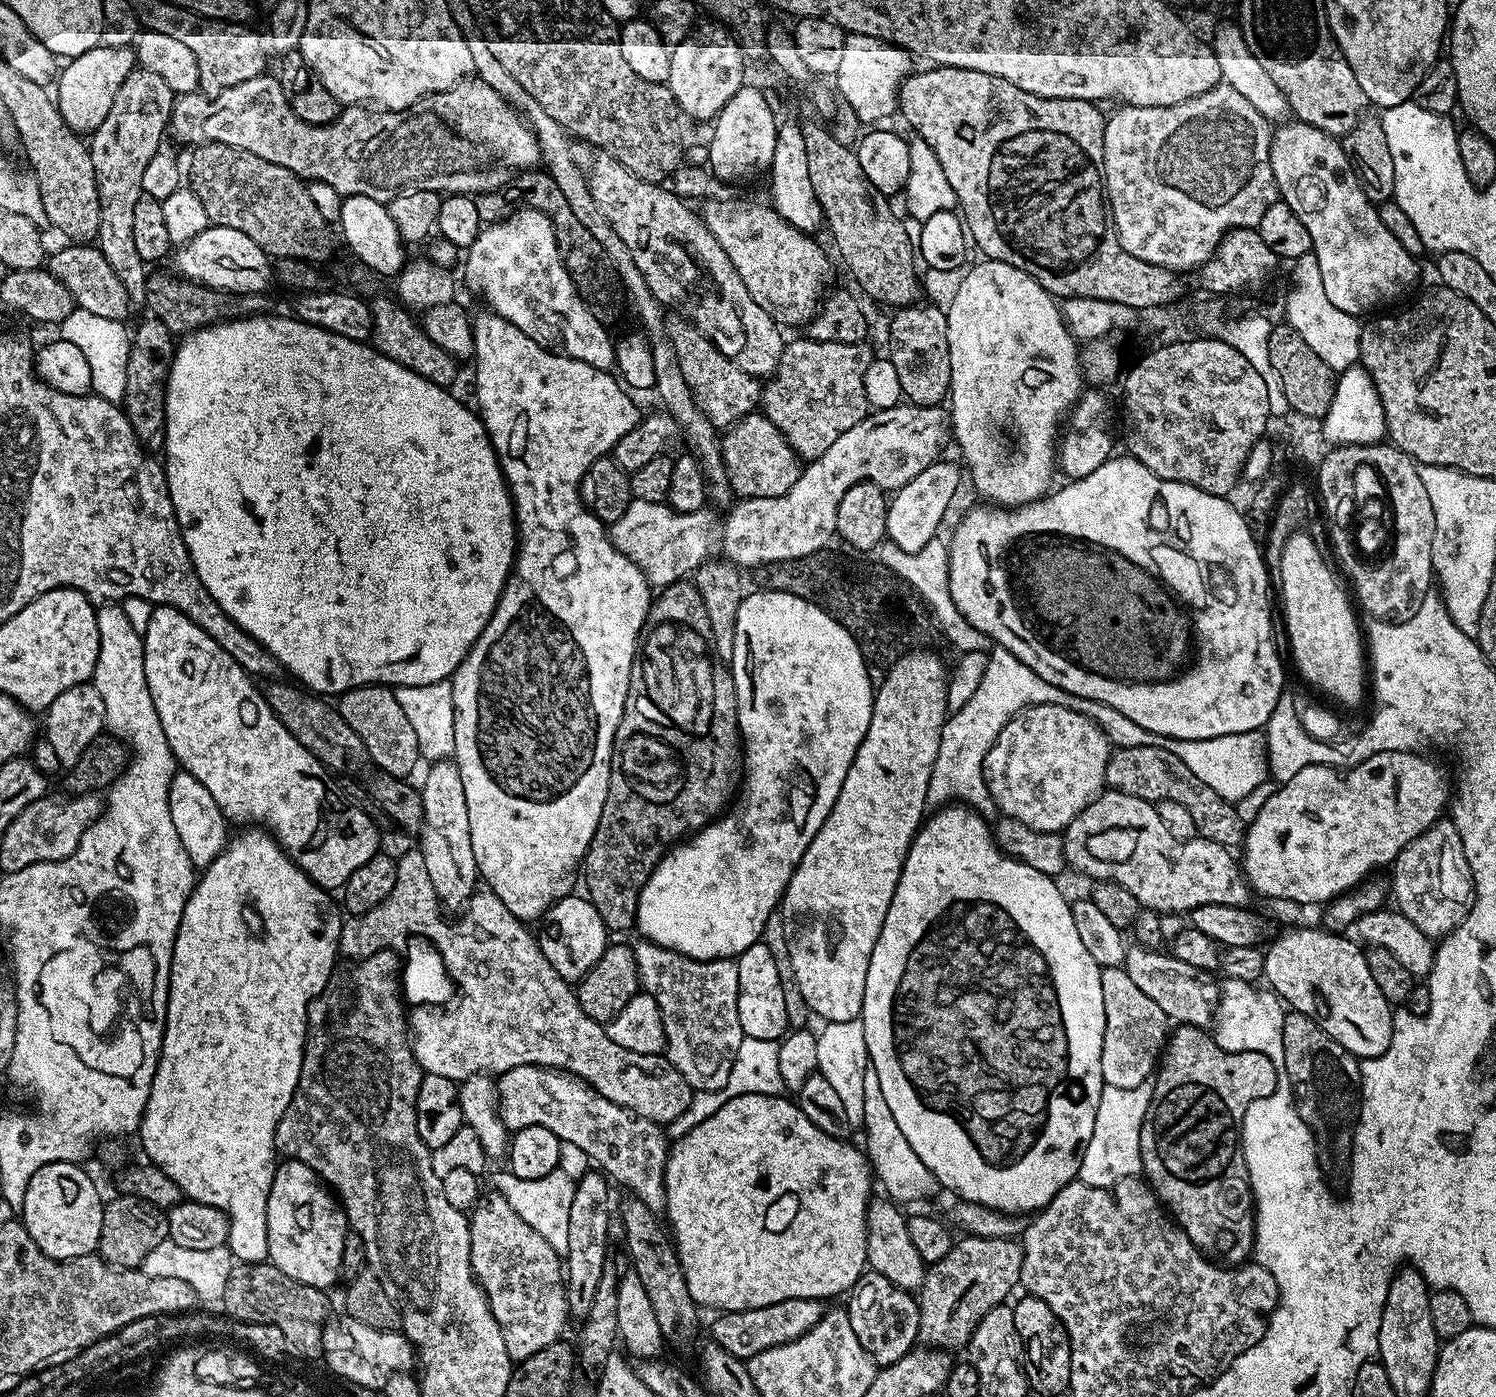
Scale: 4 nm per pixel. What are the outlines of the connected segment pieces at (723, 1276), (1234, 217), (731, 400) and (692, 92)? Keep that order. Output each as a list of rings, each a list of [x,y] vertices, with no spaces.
[[[761,1092],[730,1098],[715,1114],[706,1118],[706,1122],[694,1126],[694,1130],[679,1137],[675,1141],[676,1144],[671,1145],[664,1171],[666,1224],[676,1245],[676,1253],[680,1256],[680,1265],[686,1274],[686,1286],[694,1302],[701,1309],[716,1308],[717,1313],[754,1310],[762,1306],[774,1306],[774,1302],[786,1302],[786,1298],[823,1301],[824,1296],[836,1296],[839,1292],[847,1293],[855,1286],[859,1276],[863,1276],[866,1271],[866,1214],[869,1199],[873,1195],[872,1165],[859,1147],[856,1149],[852,1142],[839,1140],[818,1130],[818,1126],[814,1126],[814,1122],[810,1122],[810,1118],[802,1114],[799,1103],[784,1099],[783,1095],[767,1096]]]
[[[1223,82],[1215,84],[1210,90],[1204,94],[1198,95],[1196,98],[1187,99],[1186,102],[1175,103],[1174,106],[1160,106],[1160,107],[1134,107],[1132,105],[1121,105],[1117,107],[1117,111],[1111,116],[1107,117],[1104,125],[1104,134],[1103,134],[1103,154],[1104,154],[1104,181],[1105,181],[1105,193],[1108,201],[1108,208],[1110,211],[1110,216],[1113,221],[1113,224],[1116,228],[1116,233],[1119,235],[1119,244],[1128,254],[1136,256],[1136,258],[1150,264],[1157,265],[1159,268],[1170,269],[1175,272],[1183,272],[1182,270],[1190,270],[1198,266],[1203,267],[1215,256],[1216,248],[1220,244],[1221,238],[1232,228],[1255,228],[1257,229],[1262,220],[1262,216],[1266,214],[1266,210],[1270,206],[1276,204],[1279,201],[1279,192],[1277,190],[1277,179],[1274,178],[1273,167],[1270,166],[1270,146],[1272,145],[1272,134],[1273,129],[1271,123],[1269,123],[1265,118],[1263,118],[1254,108],[1253,104],[1249,100],[1245,99],[1241,93],[1239,93],[1233,86],[1225,84]]]
[[[683,315],[676,316],[667,321],[666,335],[672,341],[672,349],[676,351],[678,358],[678,366],[682,370],[682,378],[686,378],[686,386],[690,386],[692,397],[696,399],[696,403],[700,405],[700,409],[710,418],[710,422],[716,425],[717,429],[724,430],[736,423],[737,420],[744,416],[749,416],[751,412],[757,411],[758,405],[762,400],[762,384],[757,377],[746,374],[746,370],[742,370],[738,366],[734,366],[734,362],[730,362],[730,358],[726,358],[718,349],[712,345],[703,334],[696,329],[696,325]]]
[[[719,22],[701,23],[681,44],[672,48],[670,78],[667,85],[673,92],[681,113],[685,117],[712,122],[726,106],[730,98],[746,84],[744,60],[746,53],[736,37]]]

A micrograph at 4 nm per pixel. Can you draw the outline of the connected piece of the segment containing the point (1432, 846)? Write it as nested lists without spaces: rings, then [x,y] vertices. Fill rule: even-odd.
[[[1451,818],[1437,820],[1434,826],[1430,826],[1422,834],[1418,834],[1418,838],[1411,840],[1392,861],[1391,872],[1390,896],[1392,900],[1396,899],[1395,907],[1427,936],[1443,938],[1453,932],[1464,921],[1466,914],[1470,914],[1472,904],[1476,901],[1476,882],[1472,879],[1472,871],[1462,850],[1462,838]]]

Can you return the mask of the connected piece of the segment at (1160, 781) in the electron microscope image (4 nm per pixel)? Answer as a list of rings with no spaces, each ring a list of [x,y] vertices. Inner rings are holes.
[[[1126,746],[1116,748],[1106,762],[1105,785],[1111,791],[1122,794],[1134,794],[1134,798],[1142,798],[1157,802],[1170,799],[1186,806],[1190,810],[1190,818],[1194,818],[1194,826],[1199,839],[1218,842],[1229,850],[1243,845],[1246,823],[1238,818],[1236,805],[1231,800],[1222,798],[1222,794],[1214,794],[1202,778],[1197,778],[1178,758],[1178,754],[1170,754],[1170,750],[1158,746]]]

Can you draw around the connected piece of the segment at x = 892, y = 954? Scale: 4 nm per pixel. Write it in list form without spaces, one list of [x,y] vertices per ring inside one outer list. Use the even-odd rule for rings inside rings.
[[[956,802],[951,806],[941,807],[921,823],[919,832],[912,839],[910,850],[906,854],[906,862],[902,866],[902,874],[898,878],[898,886],[894,890],[894,898],[886,910],[886,922],[882,922],[882,930],[878,934],[878,942],[874,942],[874,954],[870,954],[870,966],[866,970],[866,994],[864,995],[864,1011],[862,1019],[865,1026],[865,1040],[868,1047],[868,1059],[878,1070],[878,1083],[882,1085],[882,1095],[886,1098],[886,1106],[890,1106],[890,1114],[894,1114],[894,1122],[898,1122],[898,1130],[906,1134],[906,1142],[922,1158],[922,1162],[936,1175],[937,1185],[941,1189],[949,1188],[960,1195],[961,1201],[969,1204],[981,1204],[999,1212],[1009,1214],[1035,1214],[1051,1202],[1062,1190],[1062,1186],[1072,1183],[1080,1174],[1080,1159],[1090,1142],[1090,1134],[1094,1134],[1094,1118],[1098,1114],[1098,1102],[1104,1089],[1102,1078],[1102,1038],[1106,1030],[1106,1010],[1102,1006],[1102,978],[1100,965],[1090,958],[1086,946],[1082,946],[1082,938],[1078,938],[1078,930],[1074,927],[1074,916],[1069,897],[1060,893],[1057,881],[1051,876],[1042,874],[1042,870],[1034,870],[1034,866],[1026,866],[1026,862],[1007,856],[996,844],[996,837],[990,824],[987,824],[981,813]]]

